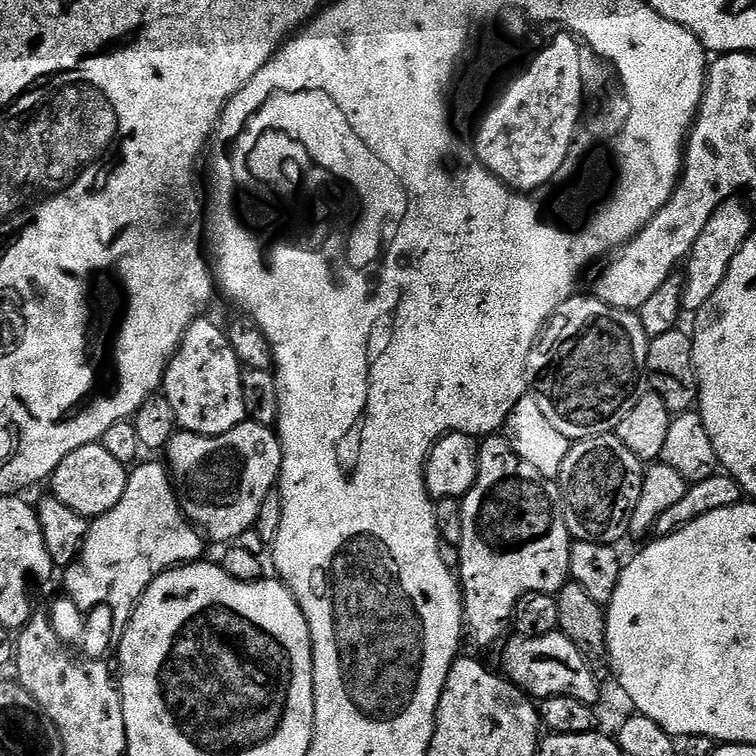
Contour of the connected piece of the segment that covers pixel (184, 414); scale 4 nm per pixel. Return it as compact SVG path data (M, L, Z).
M201 318L186 329L164 372L162 395L174 406L177 429L199 436L221 436L248 419L242 398L242 365L228 341L227 331Z

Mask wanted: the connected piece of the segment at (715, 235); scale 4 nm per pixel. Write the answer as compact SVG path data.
M733 198L718 206L718 210L714 210L710 222L706 222L702 234L698 234L698 242L694 242L694 246L688 252L686 267L682 272L680 294L680 306L685 313L694 314L702 310L706 302L710 302L714 290L722 286L722 278L726 278L726 270L730 270L734 254L742 250L742 246L748 241L748 235L754 230L751 214L738 201L739 199Z

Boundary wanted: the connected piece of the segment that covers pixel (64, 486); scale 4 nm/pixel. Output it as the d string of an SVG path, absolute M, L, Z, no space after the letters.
M97 442L82 446L82 450L74 450L74 454L66 454L62 462L52 471L50 477L51 495L62 502L62 506L70 506L79 516L95 518L114 510L118 502L122 502L122 494L126 494L129 469L118 458L114 458L104 449L103 443Z

